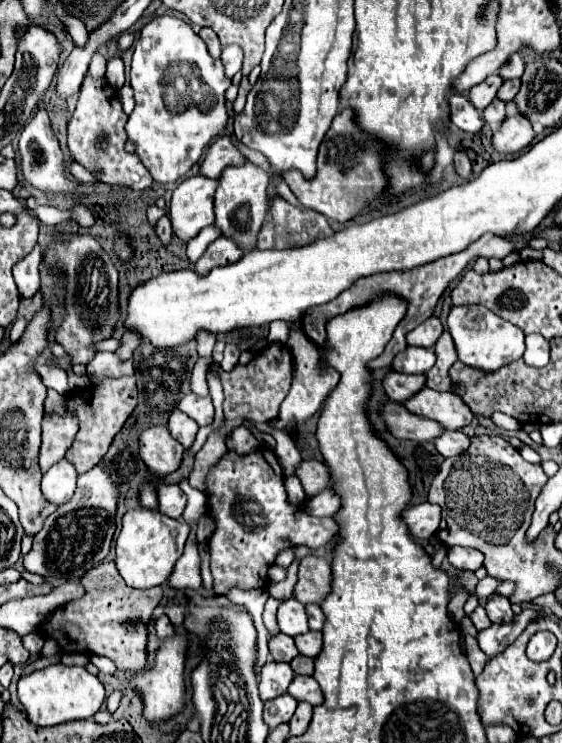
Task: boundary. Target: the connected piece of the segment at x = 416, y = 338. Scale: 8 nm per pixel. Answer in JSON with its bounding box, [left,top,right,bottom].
[407,316,443,348]

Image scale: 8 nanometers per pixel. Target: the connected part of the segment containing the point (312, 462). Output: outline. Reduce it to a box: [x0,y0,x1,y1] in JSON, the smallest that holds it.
[295,458,331,496]

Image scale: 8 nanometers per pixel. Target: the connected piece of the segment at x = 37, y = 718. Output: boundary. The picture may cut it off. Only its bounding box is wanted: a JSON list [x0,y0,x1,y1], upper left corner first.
[19,664,105,726]

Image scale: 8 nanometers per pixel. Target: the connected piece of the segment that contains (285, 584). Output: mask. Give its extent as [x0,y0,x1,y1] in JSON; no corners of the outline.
[268,559,300,600]

